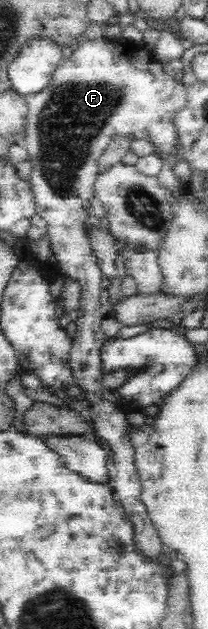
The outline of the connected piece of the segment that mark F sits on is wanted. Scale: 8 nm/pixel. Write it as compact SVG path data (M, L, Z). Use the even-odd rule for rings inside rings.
M102 37L81 42L77 50L63 60L61 66L53 72L51 83L42 92L30 96L27 102L29 110L27 110L26 134L22 144L28 150L27 159L32 164L31 174L27 179L36 204L36 215L47 223L50 247L58 269L77 279L80 284L80 301L77 318L75 318L76 335L69 352L69 365L75 373L77 386L84 392L82 395L92 406L89 413L93 417L97 435L104 439L111 447L111 452L115 453L111 454L113 476L108 485L112 487L114 497L129 513L129 518L133 523L133 533L136 534L137 546L150 558L158 558L164 547L146 507L142 504L142 485L134 464L135 450L128 436L126 413L117 404L109 403L102 398L103 374L100 350L108 338L101 330L101 322L103 318L106 318L106 313L99 301L102 291L101 282L103 282L101 278L104 274L97 264L97 255L93 251L92 240L88 234L89 220L87 218L94 214L91 209L94 182L99 172L100 158L108 147L111 137L117 134L129 137L131 140L145 139L154 142L161 151L161 154L157 156L169 158L169 154L175 152L175 144L180 143L173 126L173 117L185 105L186 91L180 81L171 78L163 71L161 63L153 58L153 51L144 45L129 44L123 38Z

